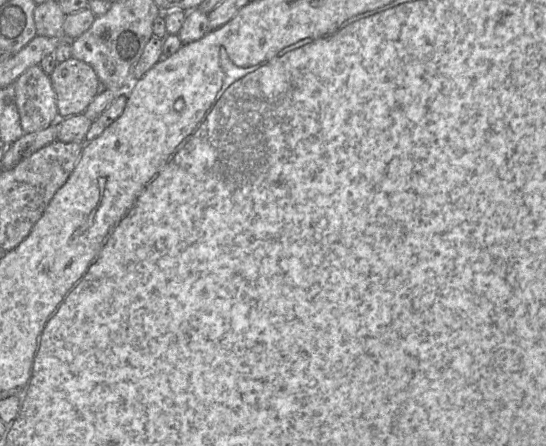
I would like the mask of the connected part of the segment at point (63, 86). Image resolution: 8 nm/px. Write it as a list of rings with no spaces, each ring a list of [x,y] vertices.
[[[72,57],[58,63],[49,76],[56,93],[60,119],[83,113],[101,86],[94,69]]]

